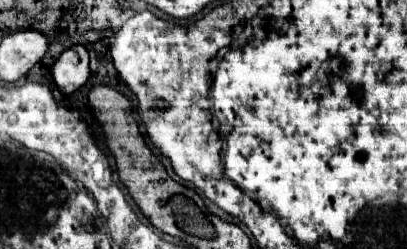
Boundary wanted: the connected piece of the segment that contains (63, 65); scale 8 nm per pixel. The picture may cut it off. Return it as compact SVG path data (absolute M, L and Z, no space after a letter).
M72 46L60 54L60 58L50 68L56 86L62 94L72 94L78 90L90 76L88 50L84 46Z

